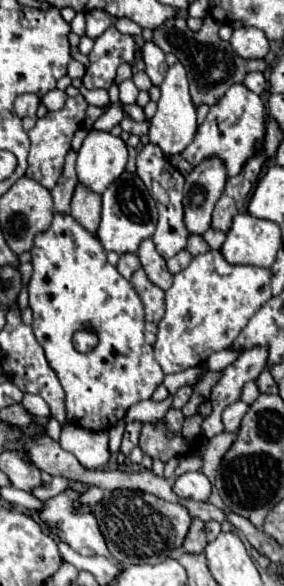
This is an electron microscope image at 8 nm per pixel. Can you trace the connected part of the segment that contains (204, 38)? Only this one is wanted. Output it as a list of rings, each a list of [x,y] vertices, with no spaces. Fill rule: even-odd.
[[[171,17],[169,21],[165,21],[163,25],[159,25],[153,31],[153,43],[163,47],[165,53],[173,53],[185,65],[187,77],[191,83],[191,99],[195,105],[199,105],[199,103],[215,105],[233,83],[243,81],[243,75],[247,71],[265,71],[267,69],[267,63],[263,59],[245,61],[241,57],[235,57],[231,45],[227,41],[219,39],[219,23],[213,21],[211,17],[205,17],[203,27],[197,33],[193,33],[187,27],[183,17]]]

